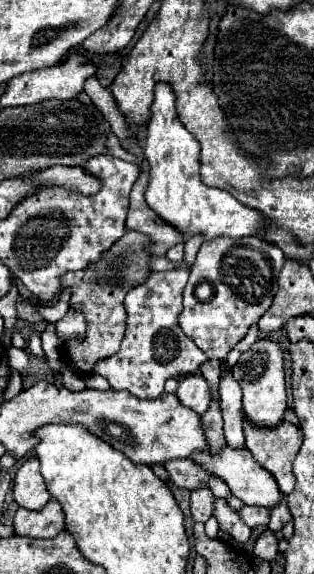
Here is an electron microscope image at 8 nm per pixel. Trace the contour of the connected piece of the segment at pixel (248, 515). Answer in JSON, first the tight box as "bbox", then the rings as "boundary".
{"bbox":[238,505,268,529],"boundary":[[[244,505],[240,511],[238,511],[240,519],[248,525],[248,527],[258,527],[262,525],[264,529],[268,527],[268,509],[264,507],[256,507],[256,505]]]}

